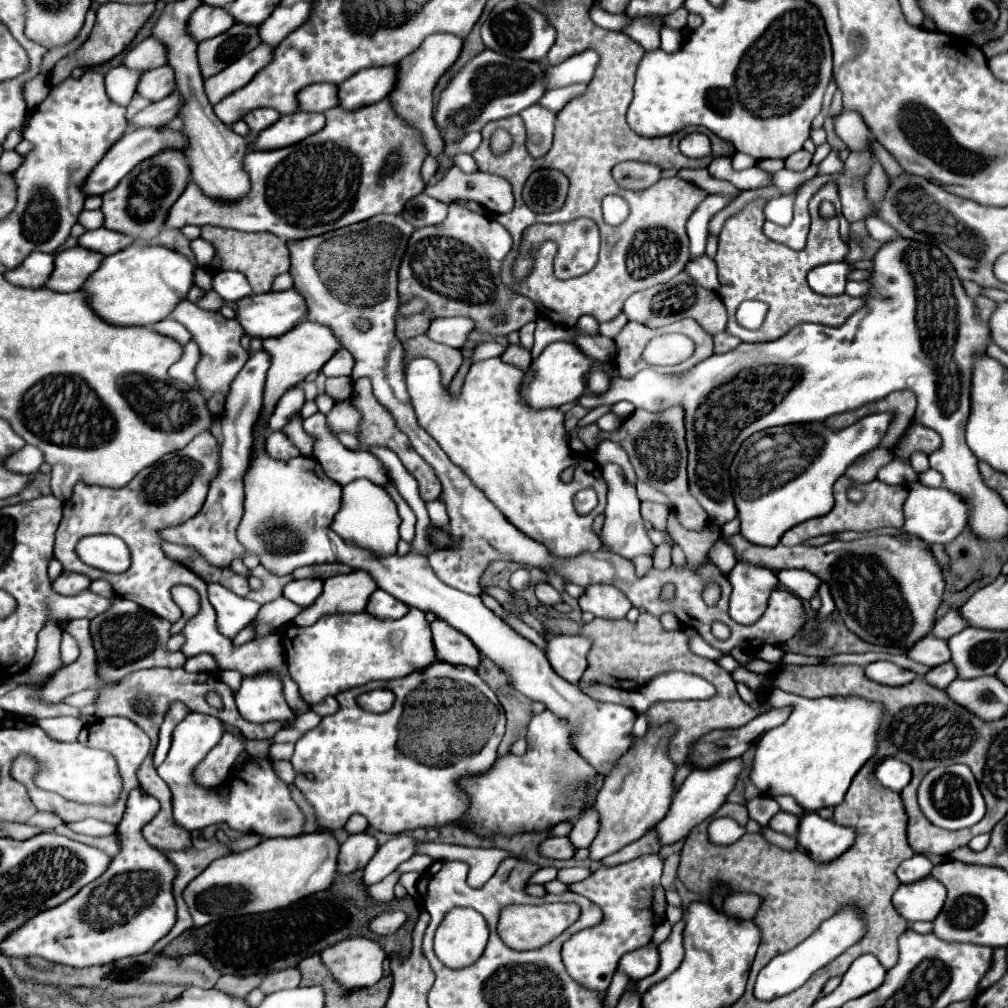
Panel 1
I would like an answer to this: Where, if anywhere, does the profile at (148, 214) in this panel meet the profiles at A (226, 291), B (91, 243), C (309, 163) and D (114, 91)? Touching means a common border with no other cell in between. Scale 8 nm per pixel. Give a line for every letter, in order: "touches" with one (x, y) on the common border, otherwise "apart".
A: apart
B: touches (120, 232)
C: touches (175, 202)
D: apart

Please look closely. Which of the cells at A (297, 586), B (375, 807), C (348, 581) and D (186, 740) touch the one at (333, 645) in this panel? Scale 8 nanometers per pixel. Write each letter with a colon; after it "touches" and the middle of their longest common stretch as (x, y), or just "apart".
A: apart
B: touches (386, 679)
C: touches (325, 616)
D: apart

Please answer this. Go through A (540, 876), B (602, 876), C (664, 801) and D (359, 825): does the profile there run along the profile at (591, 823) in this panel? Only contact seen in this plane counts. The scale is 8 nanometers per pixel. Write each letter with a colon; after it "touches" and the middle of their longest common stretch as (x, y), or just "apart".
A: apart
B: apart
C: touches (598, 825)
D: apart

